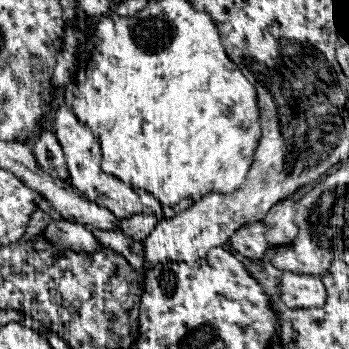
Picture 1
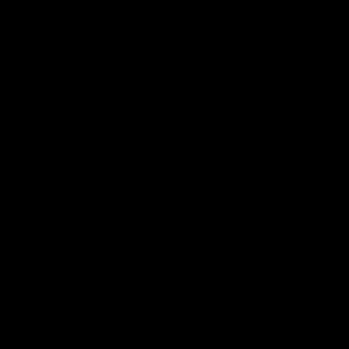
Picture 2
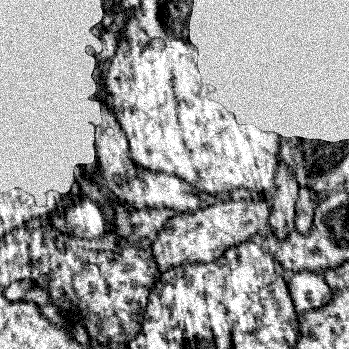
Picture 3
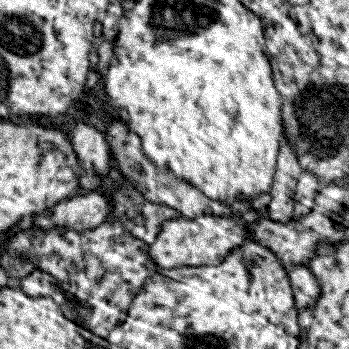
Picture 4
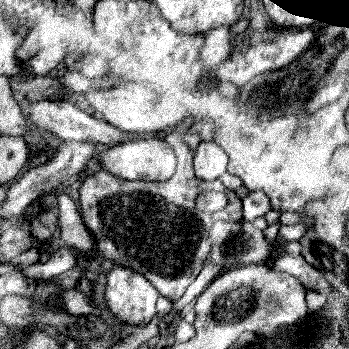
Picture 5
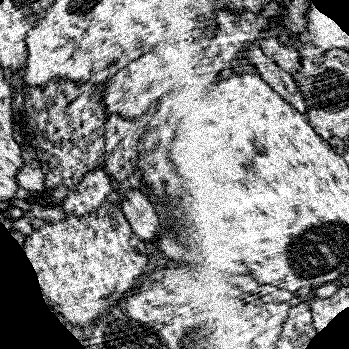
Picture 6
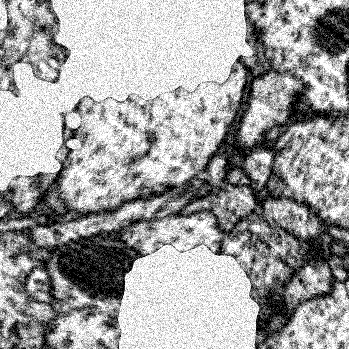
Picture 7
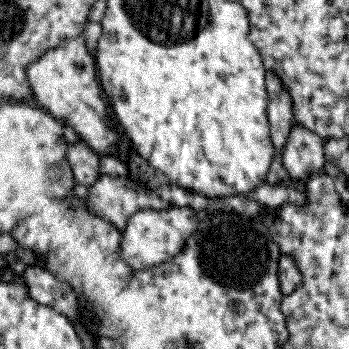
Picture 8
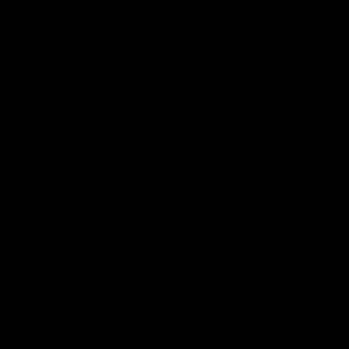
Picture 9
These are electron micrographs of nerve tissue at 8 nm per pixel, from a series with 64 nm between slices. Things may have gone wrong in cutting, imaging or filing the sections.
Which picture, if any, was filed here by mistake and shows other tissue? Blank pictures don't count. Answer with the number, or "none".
5

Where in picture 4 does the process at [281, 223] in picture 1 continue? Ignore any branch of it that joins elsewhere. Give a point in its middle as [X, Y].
[308, 186]

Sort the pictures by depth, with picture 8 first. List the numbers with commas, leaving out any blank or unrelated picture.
8, 7, 6, 4, 3, 1

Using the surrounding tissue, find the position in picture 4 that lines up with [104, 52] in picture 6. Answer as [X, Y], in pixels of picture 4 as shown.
[163, 295]

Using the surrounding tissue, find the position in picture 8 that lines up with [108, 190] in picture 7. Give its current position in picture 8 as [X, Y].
[216, 169]

